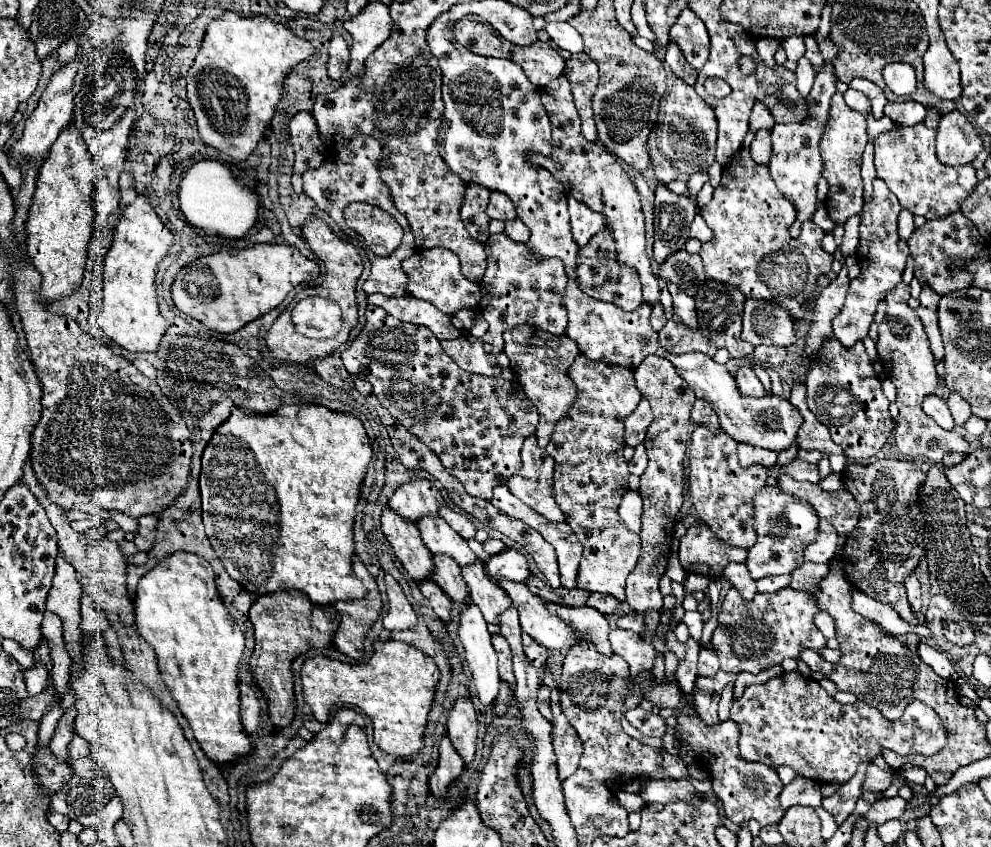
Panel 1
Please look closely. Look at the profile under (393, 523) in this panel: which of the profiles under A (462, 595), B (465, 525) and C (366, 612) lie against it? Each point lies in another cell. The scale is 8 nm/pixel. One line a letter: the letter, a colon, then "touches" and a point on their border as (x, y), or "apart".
A: touches (434, 566)
B: apart
C: apart

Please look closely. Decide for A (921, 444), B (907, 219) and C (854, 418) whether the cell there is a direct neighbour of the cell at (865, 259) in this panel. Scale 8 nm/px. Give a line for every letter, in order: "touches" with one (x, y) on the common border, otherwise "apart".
A: touches (893, 288)
B: touches (898, 229)
C: touches (845, 345)

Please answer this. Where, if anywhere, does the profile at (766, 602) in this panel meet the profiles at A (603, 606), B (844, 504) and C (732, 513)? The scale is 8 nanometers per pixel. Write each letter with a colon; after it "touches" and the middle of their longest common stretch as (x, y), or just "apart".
A: apart
B: apart
C: apart

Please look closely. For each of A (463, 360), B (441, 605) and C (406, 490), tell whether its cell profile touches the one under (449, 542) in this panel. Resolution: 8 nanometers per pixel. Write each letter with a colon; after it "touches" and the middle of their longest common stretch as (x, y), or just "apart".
A: apart
B: apart
C: touches (427, 515)

